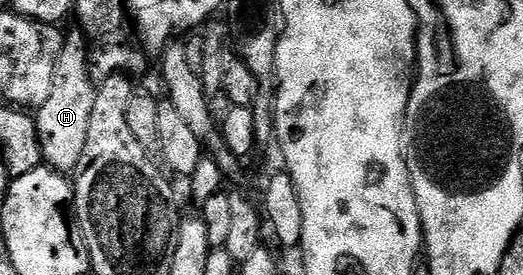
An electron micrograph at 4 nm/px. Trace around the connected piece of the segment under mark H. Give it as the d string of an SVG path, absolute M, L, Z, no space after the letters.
M82 34L66 36L61 53L55 56L53 89L45 105L37 108L35 124L39 130L39 145L46 166L60 172L71 173L78 168L81 153L85 153L85 137L89 133L89 113L97 90L87 66L87 47Z

